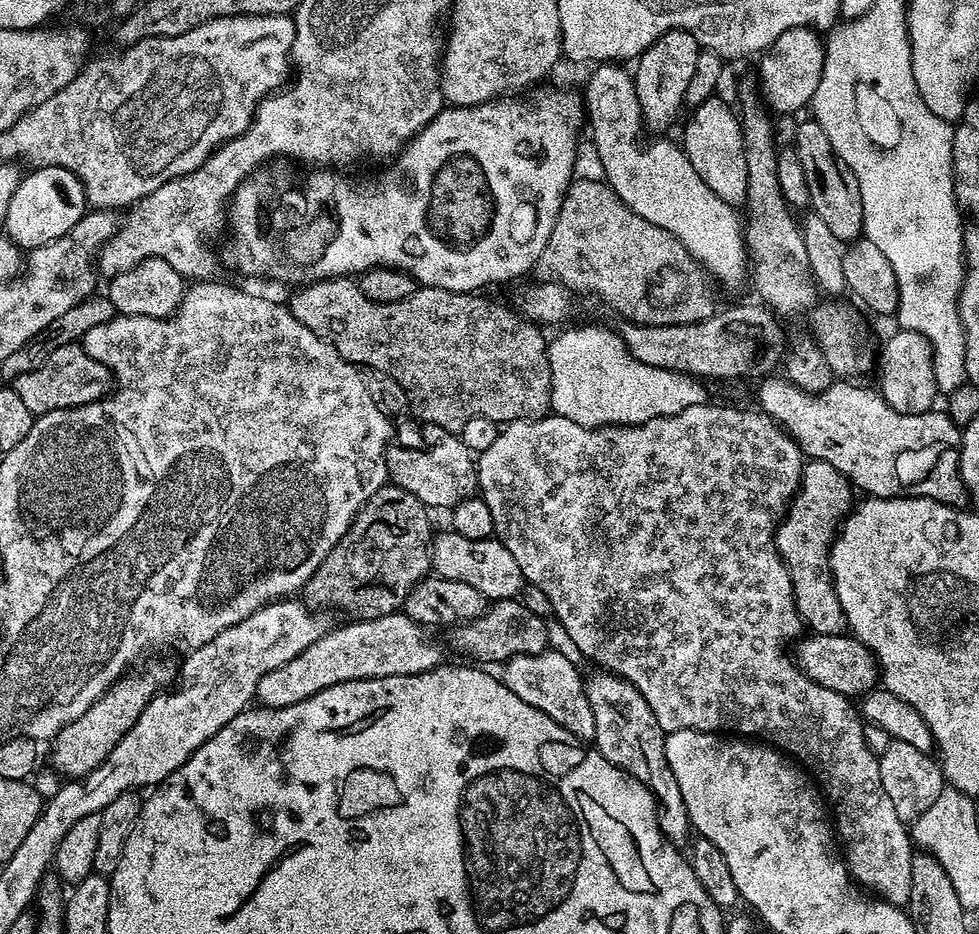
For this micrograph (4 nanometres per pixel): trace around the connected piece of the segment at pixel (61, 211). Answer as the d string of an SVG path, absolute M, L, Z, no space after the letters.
M58 166L32 168L21 179L18 190L14 190L14 198L10 198L10 206L6 209L6 222L3 231L21 250L31 250L38 246L46 246L46 242L54 242L62 238L83 218L89 207L82 182L70 170Z

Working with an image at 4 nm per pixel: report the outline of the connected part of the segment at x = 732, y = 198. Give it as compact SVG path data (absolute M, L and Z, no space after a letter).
M716 95L695 105L691 111L684 124L682 139L684 153L690 158L690 166L698 170L698 178L702 178L702 182L706 182L706 186L710 186L710 190L722 198L722 202L733 206L743 205L748 190L748 175L739 115L733 105L720 101Z

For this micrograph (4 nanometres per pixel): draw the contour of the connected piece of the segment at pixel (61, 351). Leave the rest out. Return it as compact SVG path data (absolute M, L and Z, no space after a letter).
M83 343L58 346L38 370L30 370L30 374L22 374L14 382L18 398L32 412L33 417L41 416L54 410L66 410L77 408L83 404L89 404L95 400L102 400L109 395L114 388L114 377L110 369L102 366L90 354L86 354Z

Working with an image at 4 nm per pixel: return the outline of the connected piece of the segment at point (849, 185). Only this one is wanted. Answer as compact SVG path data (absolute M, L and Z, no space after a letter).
M814 118L801 119L797 126L797 138L794 143L798 159L802 162L802 170L806 174L806 186L808 187L808 202L811 211L818 214L818 218L822 218L822 222L826 222L826 226L830 226L830 231L834 233L834 238L838 238L842 242L851 242L861 239L864 231L864 219L862 218L862 190L858 190L858 178L854 174L854 170L850 170L850 166L846 166L846 162L842 158L838 158L838 150L834 150L833 144L830 142L830 137L826 135L826 130L822 130L822 126Z

